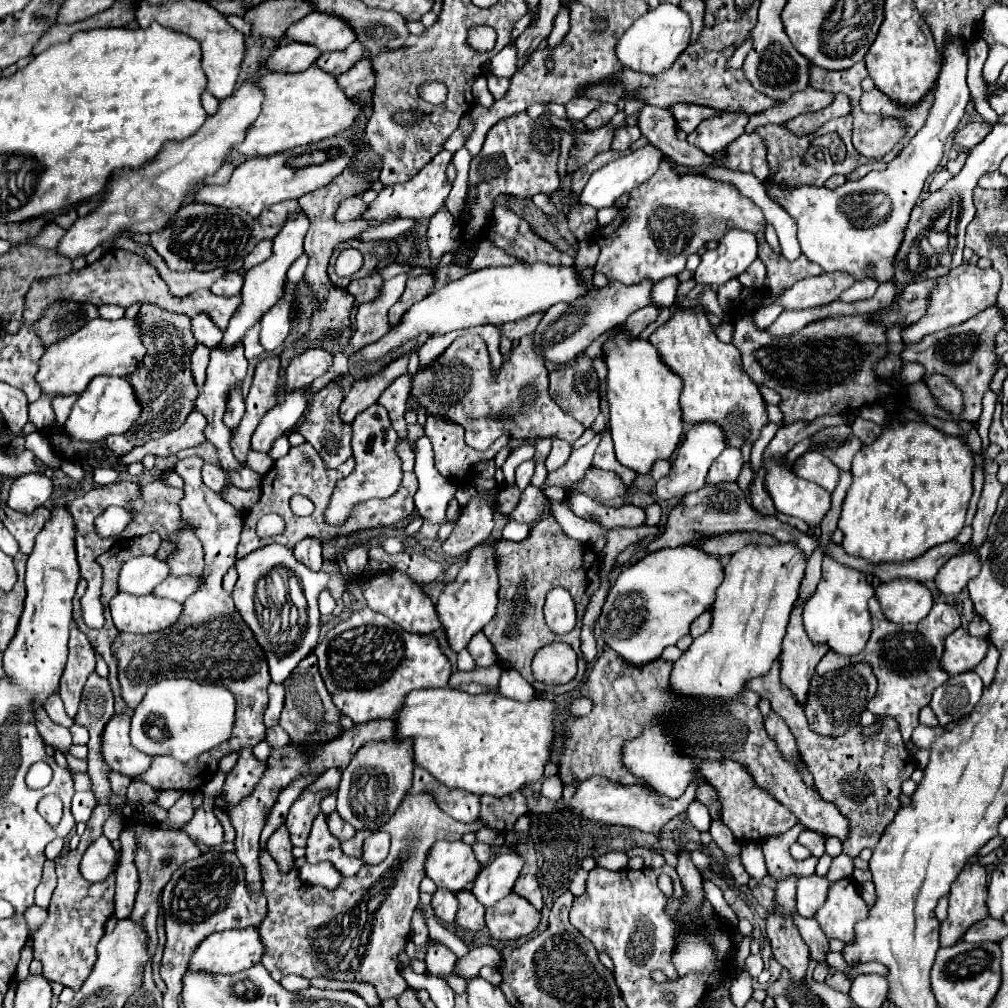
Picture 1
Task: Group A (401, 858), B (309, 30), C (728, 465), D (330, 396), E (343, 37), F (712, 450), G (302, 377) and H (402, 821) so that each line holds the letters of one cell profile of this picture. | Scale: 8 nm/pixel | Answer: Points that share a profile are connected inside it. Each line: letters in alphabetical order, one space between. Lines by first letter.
A H
B E
C
D
F
G

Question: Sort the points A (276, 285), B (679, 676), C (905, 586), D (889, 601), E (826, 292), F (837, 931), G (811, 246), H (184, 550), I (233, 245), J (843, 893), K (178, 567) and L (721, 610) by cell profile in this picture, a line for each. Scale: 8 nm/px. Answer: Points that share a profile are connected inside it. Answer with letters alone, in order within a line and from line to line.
A
B L
C D
E
F J
G
H K
I

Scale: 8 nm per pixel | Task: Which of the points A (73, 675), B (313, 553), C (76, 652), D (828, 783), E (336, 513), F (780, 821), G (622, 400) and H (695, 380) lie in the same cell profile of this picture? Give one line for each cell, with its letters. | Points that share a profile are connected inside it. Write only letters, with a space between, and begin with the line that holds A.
A C
B
D
E
F
G
H

